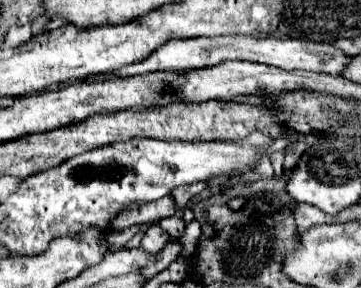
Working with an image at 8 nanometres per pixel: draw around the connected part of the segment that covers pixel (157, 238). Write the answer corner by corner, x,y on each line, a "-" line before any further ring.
153,223
153,225
145,231
143,241
141,241
141,247
143,247
147,253
157,253
159,249
163,249
163,245
165,245
169,239
171,239
171,235
169,235
165,229
161,229
157,223

